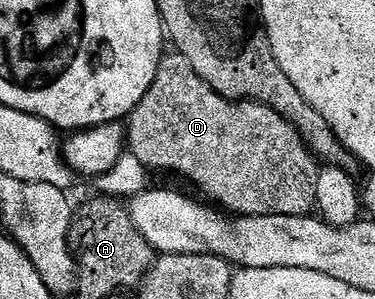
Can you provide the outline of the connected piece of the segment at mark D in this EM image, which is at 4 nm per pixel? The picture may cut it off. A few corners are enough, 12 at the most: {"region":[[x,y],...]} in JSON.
{"region":[[175,52],[126,119],[149,172],[236,216],[316,206],[321,167]]}

